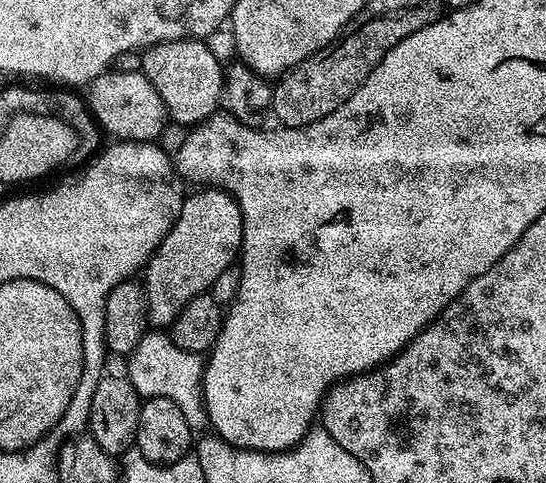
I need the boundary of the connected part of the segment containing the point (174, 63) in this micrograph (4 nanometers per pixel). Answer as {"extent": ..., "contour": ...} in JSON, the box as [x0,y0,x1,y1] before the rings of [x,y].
{"extent":[140,39,225,126],"contour":[[[199,39],[195,45],[172,45],[170,41],[161,41],[157,45],[150,45],[141,53],[140,72],[144,73],[145,78],[151,83],[151,87],[155,87],[159,99],[163,99],[168,120],[178,126],[200,125],[211,114],[218,112],[219,106],[222,104],[225,88],[223,65],[211,55],[209,46],[204,40]]]}

